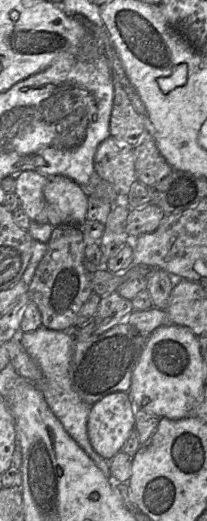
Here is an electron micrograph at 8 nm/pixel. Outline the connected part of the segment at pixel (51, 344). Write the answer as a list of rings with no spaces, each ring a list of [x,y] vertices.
[[[40,326],[35,331],[21,332],[20,335],[25,350],[41,369],[43,374],[41,382],[34,382],[33,384],[42,392],[50,409],[61,421],[65,430],[94,461],[104,476],[110,477],[111,472],[108,461],[95,451],[89,439],[88,416],[92,406],[80,399],[73,388],[70,378],[70,365],[75,340],[73,331],[51,330]]]

